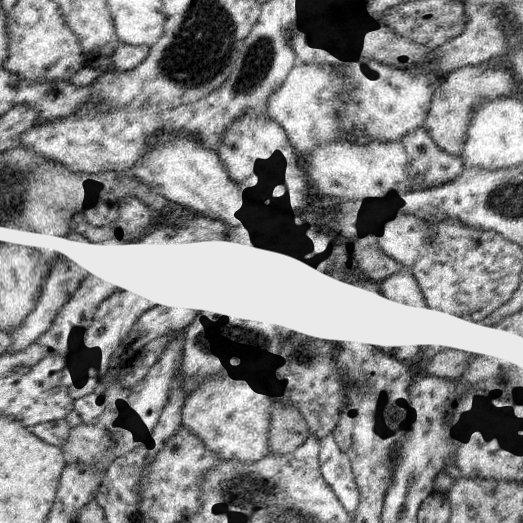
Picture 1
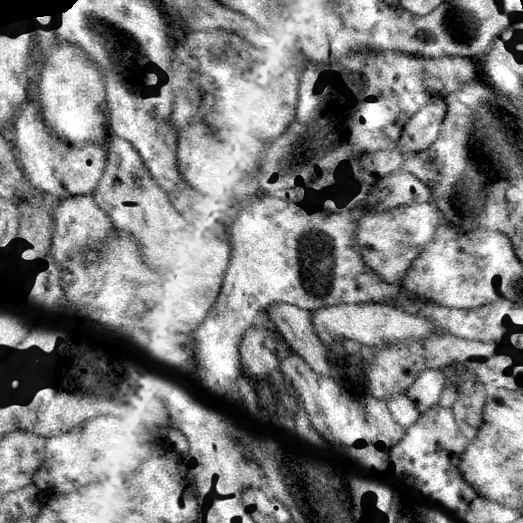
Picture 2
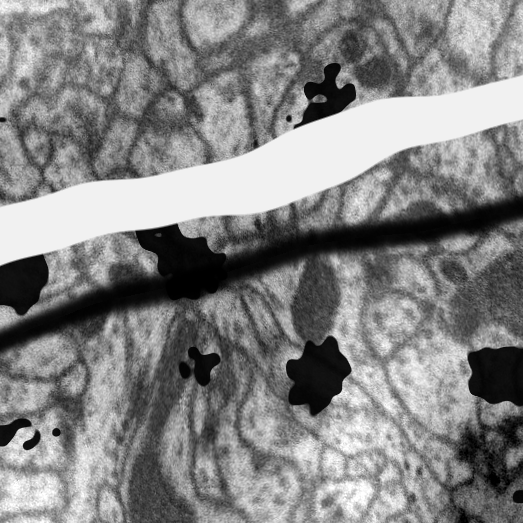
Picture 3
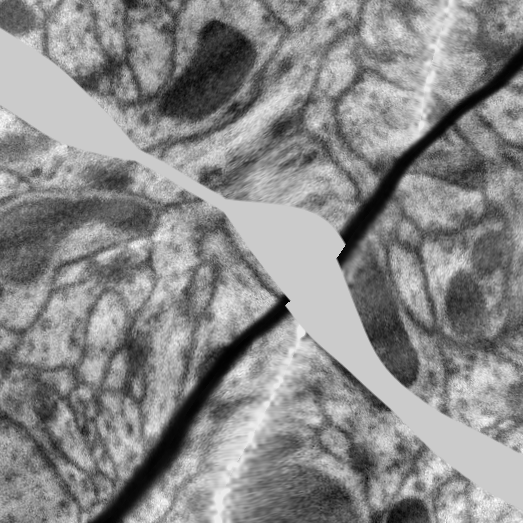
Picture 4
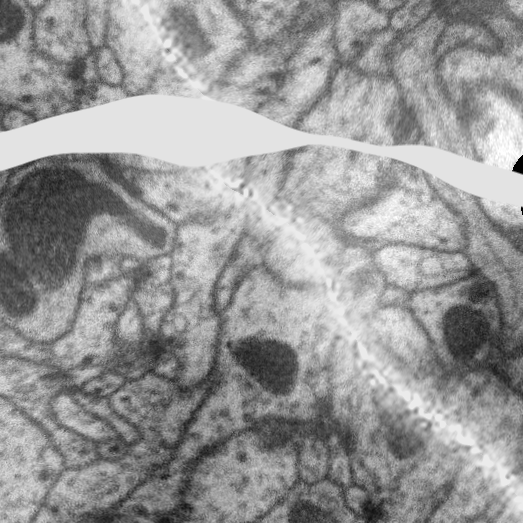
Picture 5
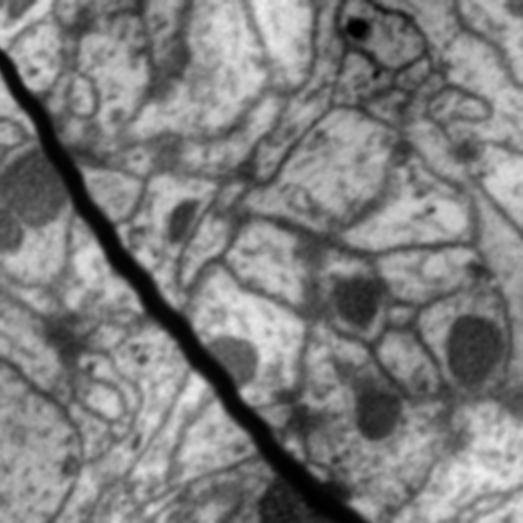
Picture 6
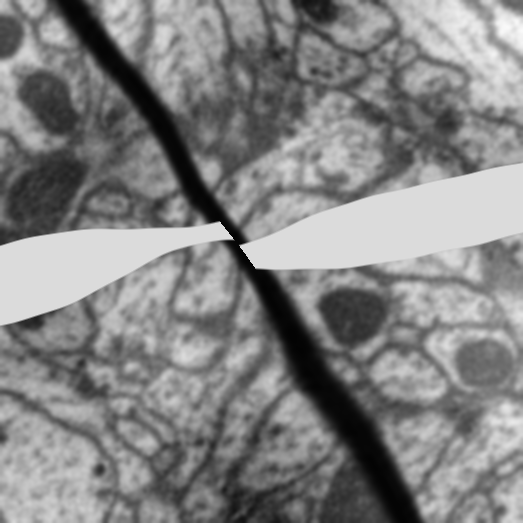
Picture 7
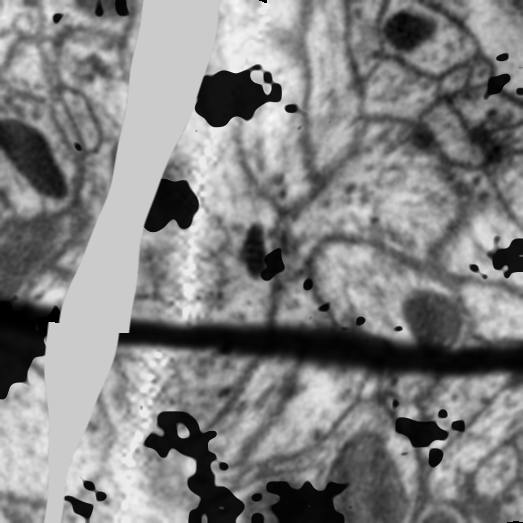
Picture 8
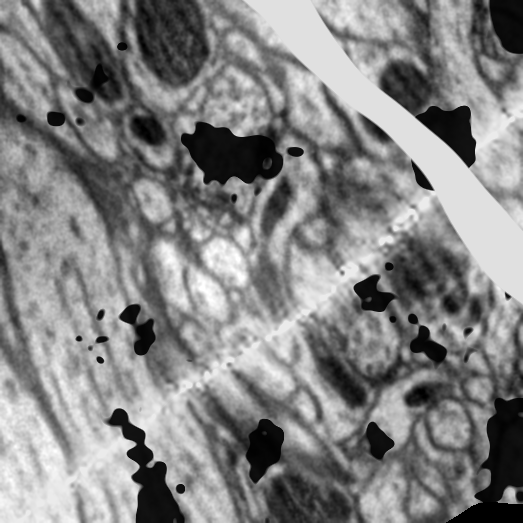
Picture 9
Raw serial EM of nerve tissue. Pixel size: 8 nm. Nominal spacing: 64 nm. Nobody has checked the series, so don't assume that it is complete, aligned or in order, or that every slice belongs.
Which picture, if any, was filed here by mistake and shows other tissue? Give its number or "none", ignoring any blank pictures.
9

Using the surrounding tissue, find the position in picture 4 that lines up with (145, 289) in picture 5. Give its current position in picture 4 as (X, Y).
(124, 275)

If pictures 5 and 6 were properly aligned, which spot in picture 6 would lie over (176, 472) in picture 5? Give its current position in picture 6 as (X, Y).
(162, 435)

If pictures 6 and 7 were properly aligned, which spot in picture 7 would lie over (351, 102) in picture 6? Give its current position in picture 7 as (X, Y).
(320, 78)

